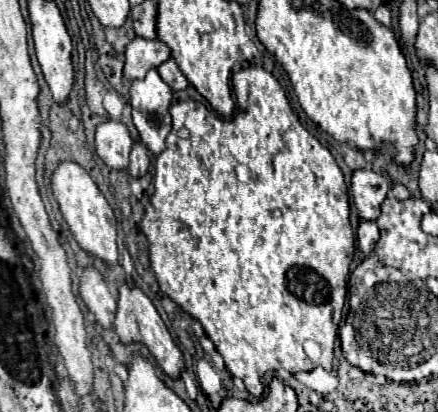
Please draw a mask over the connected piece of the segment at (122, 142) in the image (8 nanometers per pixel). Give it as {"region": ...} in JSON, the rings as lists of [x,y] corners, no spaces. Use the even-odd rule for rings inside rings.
{"region":[[[107,120],[97,126],[95,152],[109,168],[125,170],[129,164],[131,146],[133,146],[133,140],[125,124],[117,120]]]}

